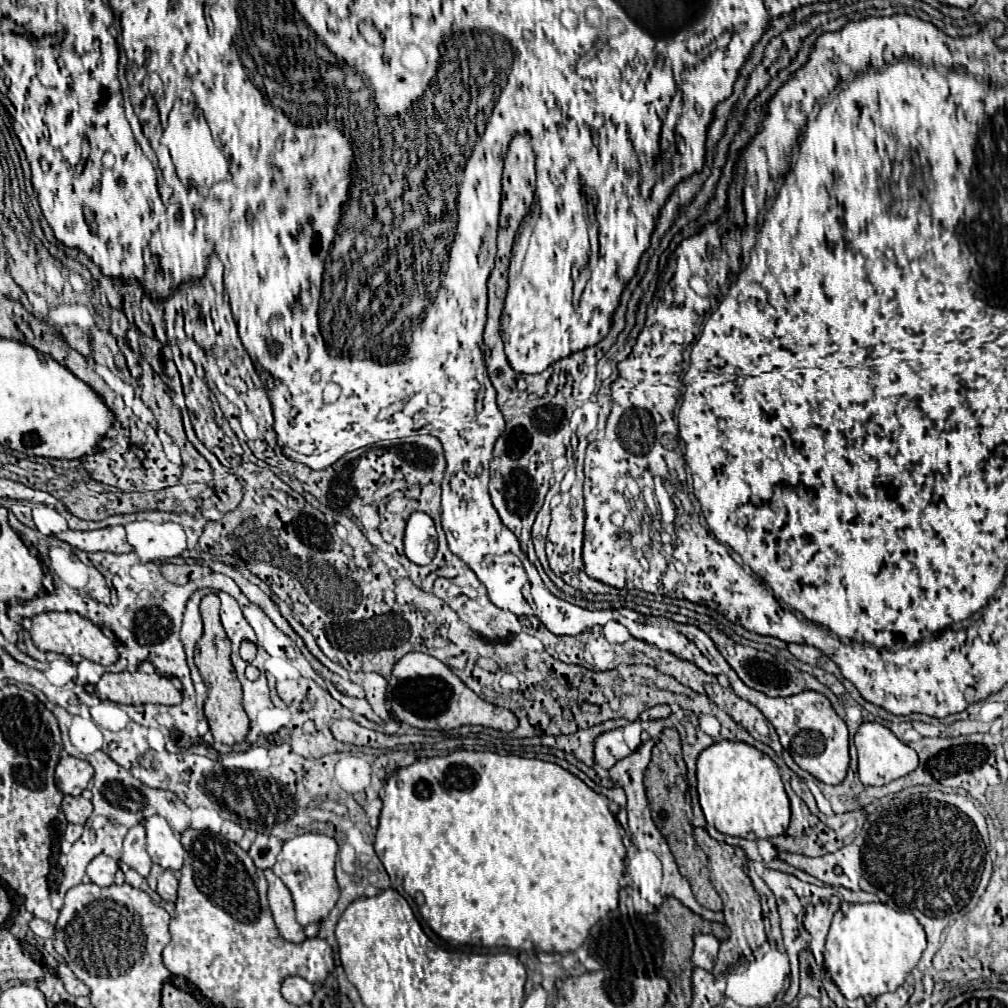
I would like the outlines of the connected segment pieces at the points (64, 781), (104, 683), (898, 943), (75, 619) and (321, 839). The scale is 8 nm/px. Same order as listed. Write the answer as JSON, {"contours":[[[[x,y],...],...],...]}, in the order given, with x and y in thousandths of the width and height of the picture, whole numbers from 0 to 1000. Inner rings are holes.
{"contours":[[[[72,750],[61,752],[55,764],[57,782],[63,788],[70,788],[70,790],[78,790],[86,782],[90,772],[92,772],[90,758],[86,754],[72,752]]],[[[137,664],[130,667],[106,667],[94,681],[94,688],[100,694],[116,698],[164,698],[174,700],[180,696],[180,687],[166,671],[156,667],[145,668]]],[[[874,895],[838,897],[826,909],[824,923],[820,927],[816,944],[817,958],[840,992],[848,992],[852,988],[870,990],[872,986],[888,984],[898,974],[900,966],[914,952],[916,942],[918,942],[918,923],[914,921],[914,917],[910,915],[910,911],[904,905],[890,905]]],[[[43,607],[33,613],[33,623],[31,623],[31,633],[33,639],[43,645],[43,647],[57,647],[63,651],[80,651],[90,657],[110,661],[116,657],[118,647],[108,635],[98,621],[94,621],[90,615],[74,609],[74,607]]],[[[299,827],[281,837],[281,843],[275,849],[275,855],[271,857],[271,867],[281,873],[281,877],[287,881],[295,913],[299,919],[316,917],[334,897],[336,893],[336,879],[332,873],[332,851],[334,851],[334,835],[328,829],[322,827]]]]}

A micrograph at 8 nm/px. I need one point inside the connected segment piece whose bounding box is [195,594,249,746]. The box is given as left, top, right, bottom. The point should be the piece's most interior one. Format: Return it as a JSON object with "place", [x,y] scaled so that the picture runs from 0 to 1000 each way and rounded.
{"place":[225,713]}

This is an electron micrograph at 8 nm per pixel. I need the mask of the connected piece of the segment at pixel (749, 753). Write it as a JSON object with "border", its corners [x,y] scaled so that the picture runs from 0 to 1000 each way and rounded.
{"border":[[[711,736],[699,742],[691,754],[691,786],[695,794],[697,808],[701,817],[709,819],[715,827],[739,831],[739,833],[753,833],[753,831],[767,831],[781,823],[783,819],[783,792],[779,788],[775,768],[771,758],[751,742],[739,736]]]}

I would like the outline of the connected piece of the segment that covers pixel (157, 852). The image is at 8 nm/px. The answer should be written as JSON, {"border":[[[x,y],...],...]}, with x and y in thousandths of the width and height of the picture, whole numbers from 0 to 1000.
{"border":[[[152,810],[142,815],[146,825],[146,845],[152,855],[156,855],[162,861],[178,863],[182,859],[182,839],[178,835],[178,829],[170,823],[168,815],[160,810]]]}

